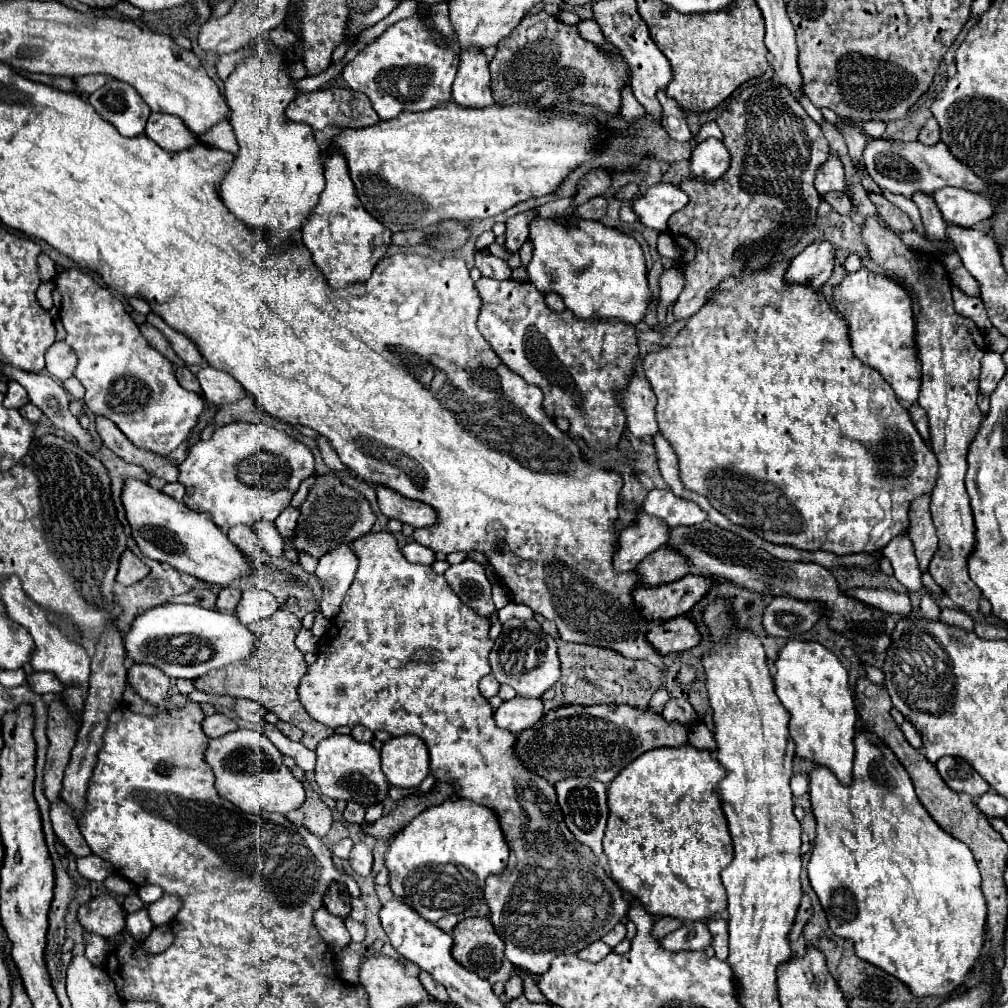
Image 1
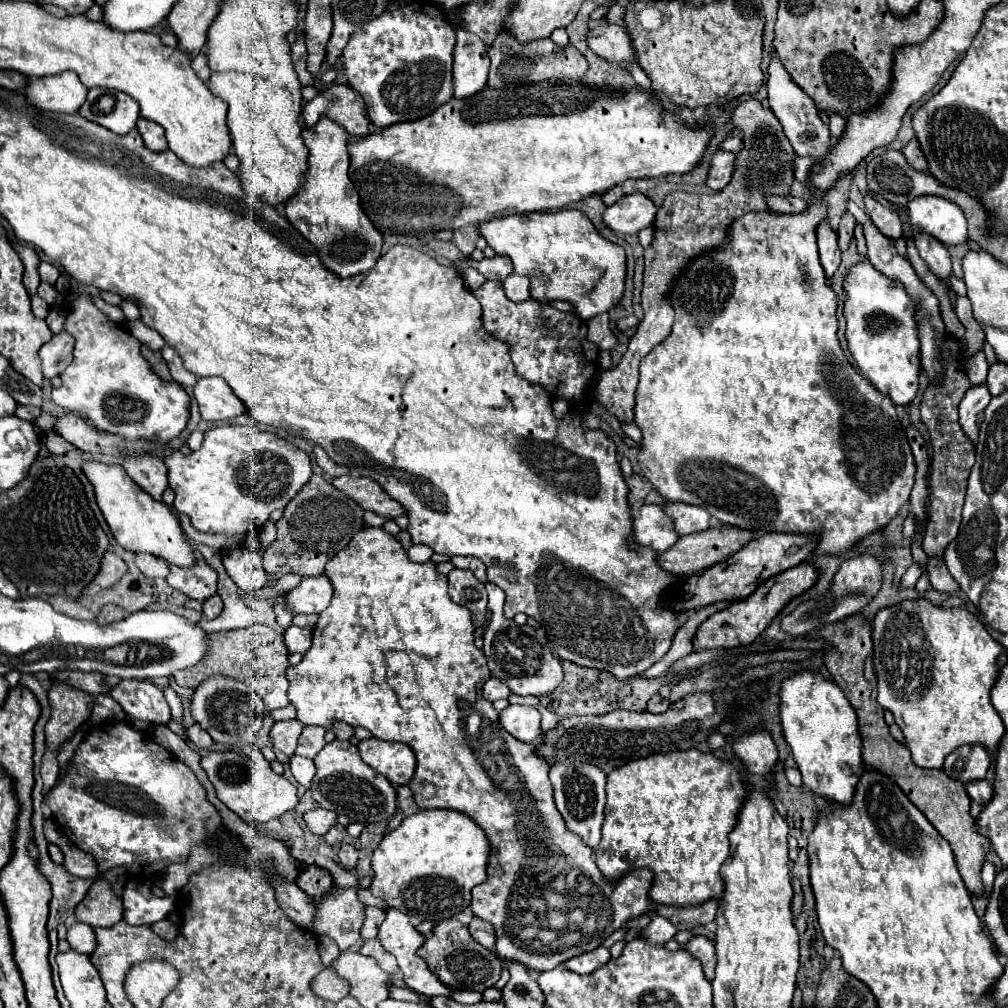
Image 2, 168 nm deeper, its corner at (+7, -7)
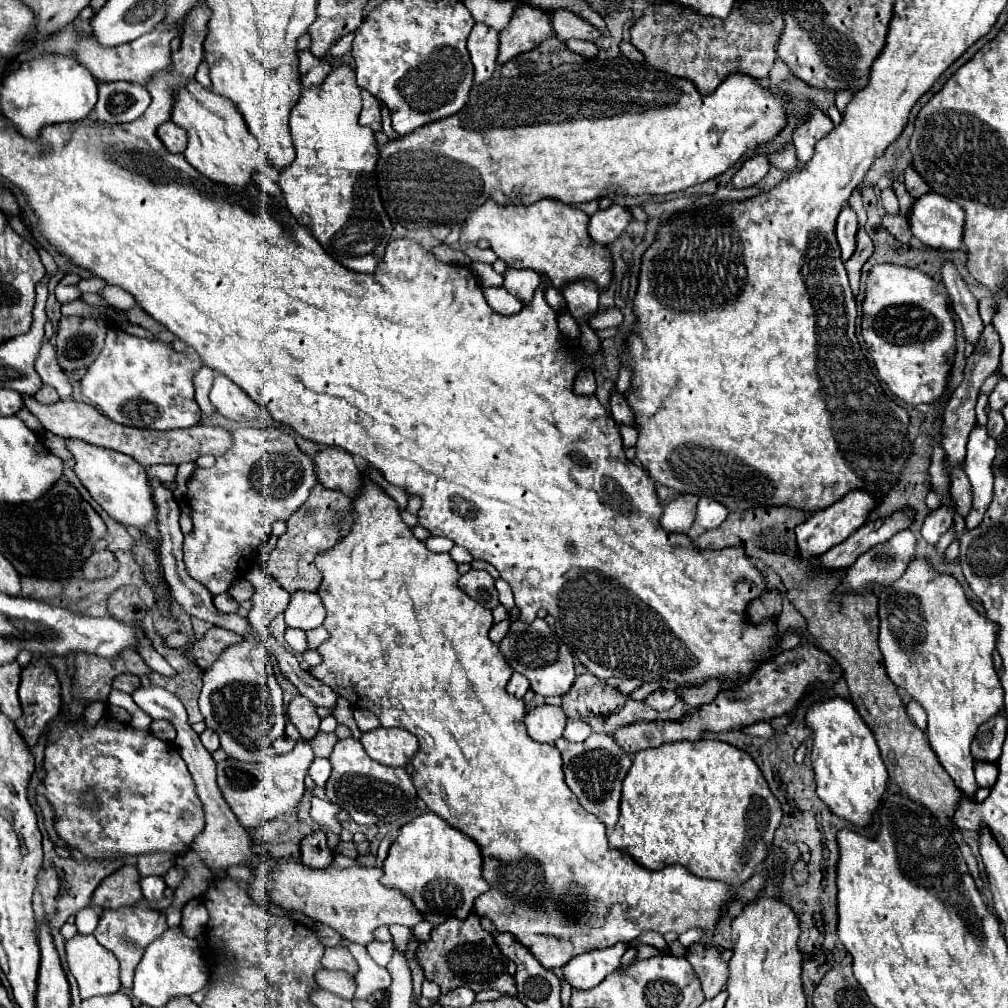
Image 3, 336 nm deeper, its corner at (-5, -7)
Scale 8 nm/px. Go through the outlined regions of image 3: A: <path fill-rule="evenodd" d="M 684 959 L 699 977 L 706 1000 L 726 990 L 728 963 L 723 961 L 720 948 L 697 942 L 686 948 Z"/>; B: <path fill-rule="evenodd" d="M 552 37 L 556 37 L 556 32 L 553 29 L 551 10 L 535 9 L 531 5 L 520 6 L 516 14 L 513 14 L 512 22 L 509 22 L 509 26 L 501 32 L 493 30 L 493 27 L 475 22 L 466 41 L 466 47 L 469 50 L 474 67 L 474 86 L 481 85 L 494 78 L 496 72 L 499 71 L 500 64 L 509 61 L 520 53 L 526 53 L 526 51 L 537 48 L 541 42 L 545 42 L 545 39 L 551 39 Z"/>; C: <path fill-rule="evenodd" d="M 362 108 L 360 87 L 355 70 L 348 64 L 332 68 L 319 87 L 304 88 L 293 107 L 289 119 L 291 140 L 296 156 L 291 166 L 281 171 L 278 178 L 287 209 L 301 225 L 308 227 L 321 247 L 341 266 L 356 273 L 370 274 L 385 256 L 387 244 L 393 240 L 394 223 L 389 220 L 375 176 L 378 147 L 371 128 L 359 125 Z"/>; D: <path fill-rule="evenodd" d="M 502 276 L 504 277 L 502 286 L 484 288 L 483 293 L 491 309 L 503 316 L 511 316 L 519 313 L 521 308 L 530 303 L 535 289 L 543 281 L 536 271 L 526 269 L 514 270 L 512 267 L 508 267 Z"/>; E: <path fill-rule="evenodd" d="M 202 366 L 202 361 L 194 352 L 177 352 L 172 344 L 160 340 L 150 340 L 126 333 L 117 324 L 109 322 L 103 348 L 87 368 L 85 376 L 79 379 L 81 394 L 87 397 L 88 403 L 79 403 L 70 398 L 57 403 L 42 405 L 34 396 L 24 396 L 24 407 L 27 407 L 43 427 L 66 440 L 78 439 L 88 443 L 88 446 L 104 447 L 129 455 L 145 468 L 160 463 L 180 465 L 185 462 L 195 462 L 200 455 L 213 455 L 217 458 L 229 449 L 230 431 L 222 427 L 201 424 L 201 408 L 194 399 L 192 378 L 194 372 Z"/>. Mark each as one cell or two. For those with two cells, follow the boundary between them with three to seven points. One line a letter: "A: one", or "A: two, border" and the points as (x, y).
A: one
B: two, border (499, 32), (497, 56), (499, 64)
C: one
D: two, border (502, 286), (518, 298), (523, 306)
E: two, border (90, 404), (111, 420), (138, 428), (164, 430), (188, 427), (200, 423)

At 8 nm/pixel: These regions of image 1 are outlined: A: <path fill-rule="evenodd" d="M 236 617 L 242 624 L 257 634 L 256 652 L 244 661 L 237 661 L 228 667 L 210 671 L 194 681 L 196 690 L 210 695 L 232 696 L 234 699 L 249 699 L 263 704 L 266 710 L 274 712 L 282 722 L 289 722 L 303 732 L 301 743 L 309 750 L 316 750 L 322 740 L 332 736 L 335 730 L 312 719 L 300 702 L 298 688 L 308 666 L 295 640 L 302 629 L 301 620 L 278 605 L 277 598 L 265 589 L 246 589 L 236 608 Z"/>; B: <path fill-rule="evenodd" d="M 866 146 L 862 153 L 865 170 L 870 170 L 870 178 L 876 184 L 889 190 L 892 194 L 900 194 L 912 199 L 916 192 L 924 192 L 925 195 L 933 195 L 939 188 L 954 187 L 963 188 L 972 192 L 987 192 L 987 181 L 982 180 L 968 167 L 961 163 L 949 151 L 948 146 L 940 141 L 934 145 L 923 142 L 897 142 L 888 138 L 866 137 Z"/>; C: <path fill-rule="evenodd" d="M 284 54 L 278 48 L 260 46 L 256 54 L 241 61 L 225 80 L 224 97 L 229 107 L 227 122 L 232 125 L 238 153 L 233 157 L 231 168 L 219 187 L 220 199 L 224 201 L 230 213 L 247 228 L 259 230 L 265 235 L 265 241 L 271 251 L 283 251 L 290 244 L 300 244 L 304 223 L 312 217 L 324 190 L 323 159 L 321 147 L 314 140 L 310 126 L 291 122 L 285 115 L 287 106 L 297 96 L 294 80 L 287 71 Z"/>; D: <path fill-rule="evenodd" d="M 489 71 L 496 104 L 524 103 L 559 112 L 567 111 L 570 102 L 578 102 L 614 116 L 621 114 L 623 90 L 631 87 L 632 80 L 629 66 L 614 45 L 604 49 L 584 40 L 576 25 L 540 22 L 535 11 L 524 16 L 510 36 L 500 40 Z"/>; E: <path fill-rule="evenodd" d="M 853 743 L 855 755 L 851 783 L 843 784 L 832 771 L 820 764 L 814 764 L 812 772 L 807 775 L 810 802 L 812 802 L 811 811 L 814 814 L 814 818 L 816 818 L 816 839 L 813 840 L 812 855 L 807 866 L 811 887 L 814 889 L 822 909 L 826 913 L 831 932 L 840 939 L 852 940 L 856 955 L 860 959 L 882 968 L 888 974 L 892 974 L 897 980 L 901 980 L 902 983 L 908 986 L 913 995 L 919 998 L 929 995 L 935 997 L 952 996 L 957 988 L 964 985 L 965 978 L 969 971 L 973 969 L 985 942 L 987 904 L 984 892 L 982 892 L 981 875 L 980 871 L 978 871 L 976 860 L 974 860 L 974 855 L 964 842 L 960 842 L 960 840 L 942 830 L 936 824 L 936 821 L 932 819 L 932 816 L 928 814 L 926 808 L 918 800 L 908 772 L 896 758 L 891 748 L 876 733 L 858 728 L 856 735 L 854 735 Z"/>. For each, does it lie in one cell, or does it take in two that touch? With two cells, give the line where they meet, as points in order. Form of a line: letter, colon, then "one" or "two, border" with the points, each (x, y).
A: two, border (281, 608), (264, 619), (248, 624)
B: one
C: one
D: one
E: one

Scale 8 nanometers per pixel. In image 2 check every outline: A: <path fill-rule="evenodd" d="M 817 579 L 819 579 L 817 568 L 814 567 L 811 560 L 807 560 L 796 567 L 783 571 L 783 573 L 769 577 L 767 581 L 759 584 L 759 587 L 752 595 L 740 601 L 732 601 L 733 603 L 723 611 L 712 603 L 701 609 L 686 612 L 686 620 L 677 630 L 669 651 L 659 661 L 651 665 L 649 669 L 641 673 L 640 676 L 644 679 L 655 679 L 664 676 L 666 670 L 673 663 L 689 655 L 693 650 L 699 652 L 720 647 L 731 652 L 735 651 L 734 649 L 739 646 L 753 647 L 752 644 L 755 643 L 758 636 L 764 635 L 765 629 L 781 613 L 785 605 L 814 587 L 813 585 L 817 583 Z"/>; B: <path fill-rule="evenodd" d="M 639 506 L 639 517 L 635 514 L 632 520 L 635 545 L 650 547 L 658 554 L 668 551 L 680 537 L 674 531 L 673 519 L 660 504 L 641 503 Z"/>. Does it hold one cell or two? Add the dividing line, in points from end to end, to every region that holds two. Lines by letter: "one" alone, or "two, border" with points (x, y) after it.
A: two, border (721, 610), (711, 614), (699, 625), (691, 641), (693, 649)
B: one

